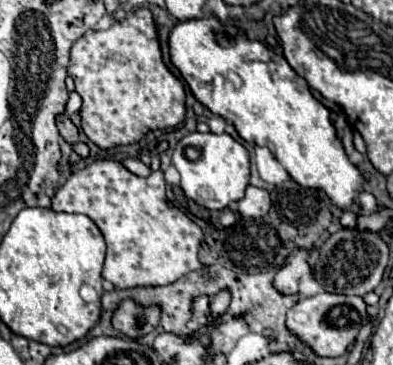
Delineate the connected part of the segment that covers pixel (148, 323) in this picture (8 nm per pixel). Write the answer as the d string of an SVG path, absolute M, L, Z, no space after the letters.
M124 299L112 313L112 327L120 335L148 335L158 327L160 313L158 305L144 307L134 299Z

